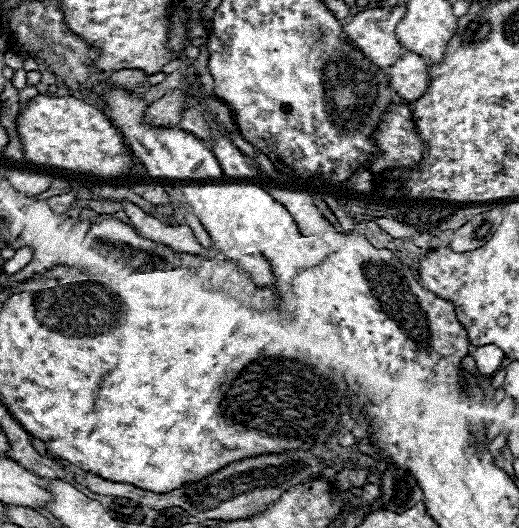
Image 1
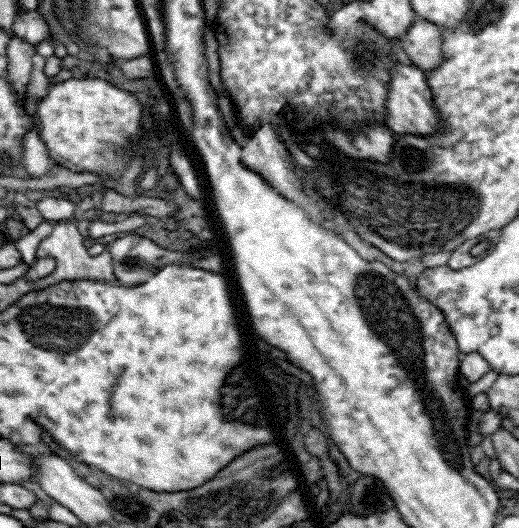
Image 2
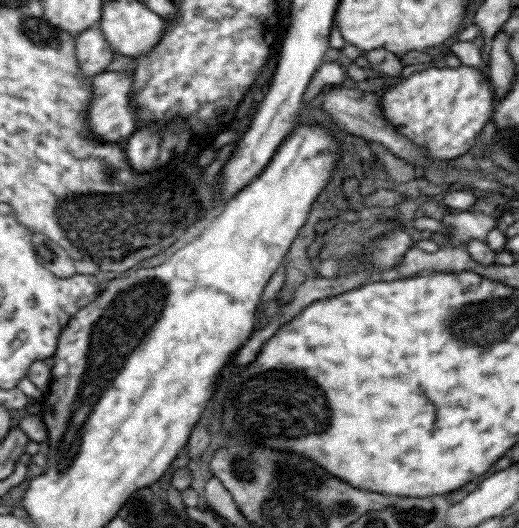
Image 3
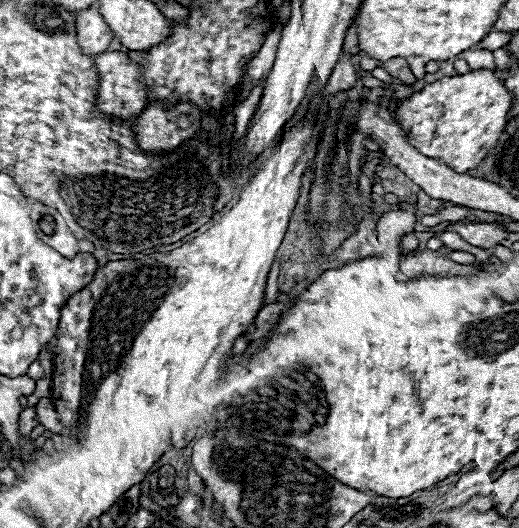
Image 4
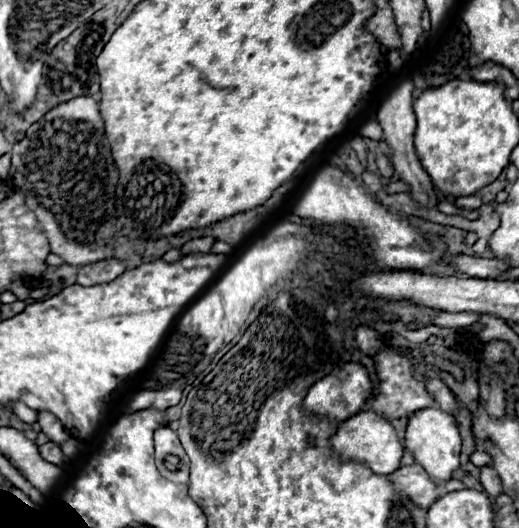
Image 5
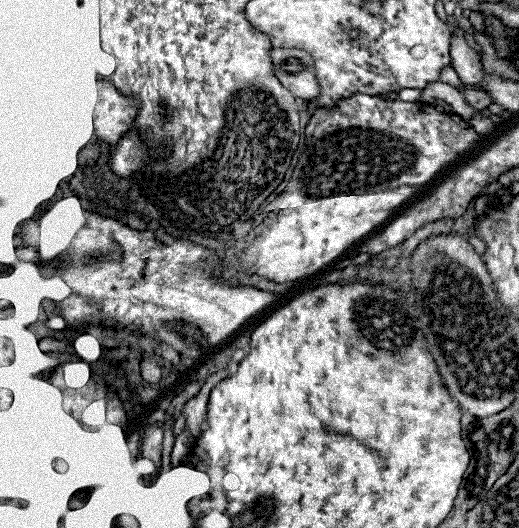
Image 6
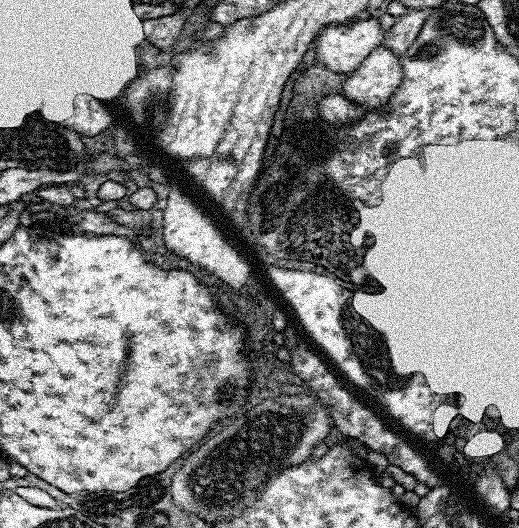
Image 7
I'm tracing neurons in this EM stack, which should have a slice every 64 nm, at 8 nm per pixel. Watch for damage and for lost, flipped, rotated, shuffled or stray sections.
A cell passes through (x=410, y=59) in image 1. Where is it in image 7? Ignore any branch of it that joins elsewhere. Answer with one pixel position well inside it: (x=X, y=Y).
(x=407, y=26)

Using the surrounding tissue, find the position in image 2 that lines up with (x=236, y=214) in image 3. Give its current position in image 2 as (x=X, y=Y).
(x=263, y=200)

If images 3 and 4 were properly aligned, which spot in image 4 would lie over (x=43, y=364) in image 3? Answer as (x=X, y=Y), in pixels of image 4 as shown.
(x=49, y=350)

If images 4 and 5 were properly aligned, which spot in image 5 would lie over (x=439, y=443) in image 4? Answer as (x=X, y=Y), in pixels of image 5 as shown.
(x=166, y=35)

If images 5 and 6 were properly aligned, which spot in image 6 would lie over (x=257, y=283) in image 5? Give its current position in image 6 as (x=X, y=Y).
(x=260, y=236)

